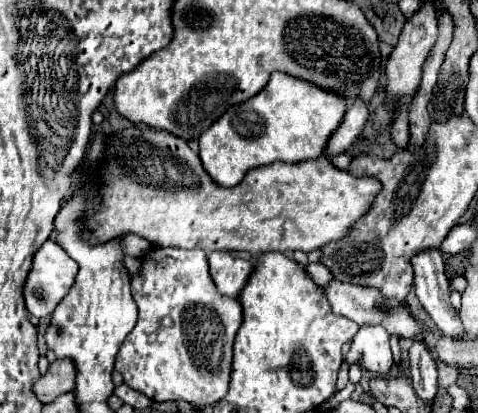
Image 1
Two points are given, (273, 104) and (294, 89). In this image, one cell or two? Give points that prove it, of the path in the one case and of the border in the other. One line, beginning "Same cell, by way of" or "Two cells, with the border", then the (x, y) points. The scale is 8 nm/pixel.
Same cell, by way of (282, 95)

